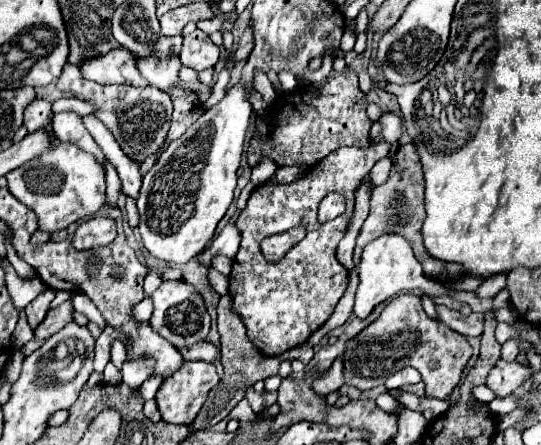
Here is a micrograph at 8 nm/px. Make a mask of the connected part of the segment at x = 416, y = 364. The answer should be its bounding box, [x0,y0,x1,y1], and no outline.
[344,294,472,398]

